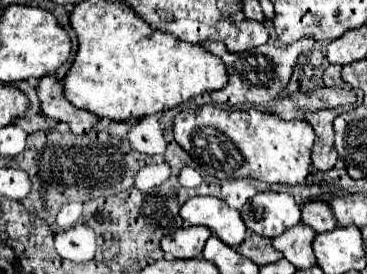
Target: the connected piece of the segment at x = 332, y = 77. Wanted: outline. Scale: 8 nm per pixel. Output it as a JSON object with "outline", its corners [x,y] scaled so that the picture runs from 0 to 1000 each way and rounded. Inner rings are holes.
{"outline":[[[899,234],[899,241],[883,255],[883,270],[877,270],[883,314],[937,314],[926,263],[932,263],[932,248],[926,248],[926,241],[910,241],[910,234]]]}

